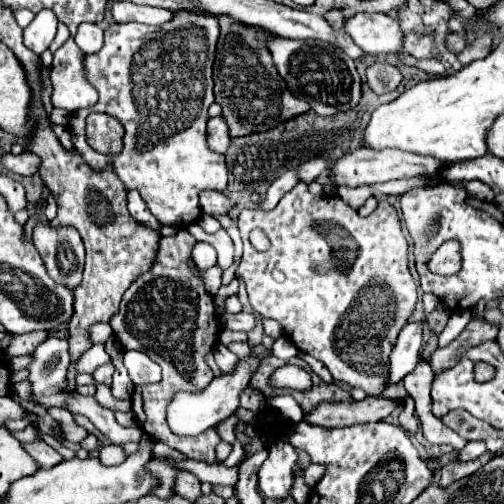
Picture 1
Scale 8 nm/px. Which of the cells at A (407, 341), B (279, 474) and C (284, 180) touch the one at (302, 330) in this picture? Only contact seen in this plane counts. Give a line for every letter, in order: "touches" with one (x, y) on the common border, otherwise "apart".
A: touches (390, 353)
B: apart
C: touches (278, 201)

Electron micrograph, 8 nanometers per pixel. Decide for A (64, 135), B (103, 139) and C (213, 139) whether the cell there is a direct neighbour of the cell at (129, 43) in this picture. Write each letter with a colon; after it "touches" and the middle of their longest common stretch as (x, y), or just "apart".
A: touches (71, 136)
B: touches (114, 118)
C: touches (207, 142)

